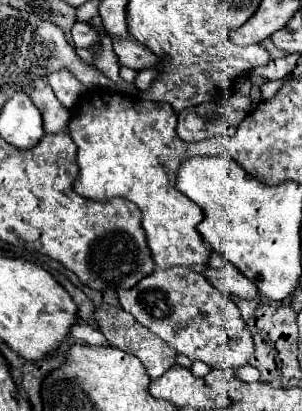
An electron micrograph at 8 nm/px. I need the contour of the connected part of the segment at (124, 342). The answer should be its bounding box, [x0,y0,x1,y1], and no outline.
[95,304,177,380]

